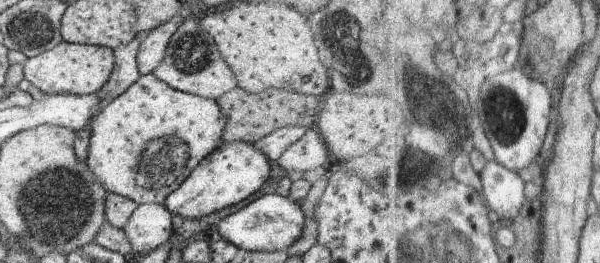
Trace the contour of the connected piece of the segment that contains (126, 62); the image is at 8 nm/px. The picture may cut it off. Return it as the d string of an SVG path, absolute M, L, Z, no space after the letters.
M138 35L130 43L122 45L113 51L115 58L114 69L105 87L96 93L99 95L99 109L96 114L141 77L138 70L137 55L142 39L143 35Z

